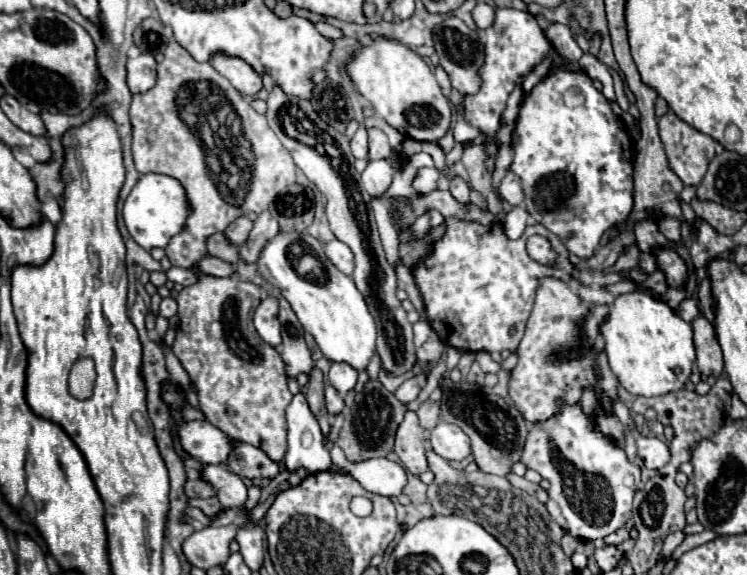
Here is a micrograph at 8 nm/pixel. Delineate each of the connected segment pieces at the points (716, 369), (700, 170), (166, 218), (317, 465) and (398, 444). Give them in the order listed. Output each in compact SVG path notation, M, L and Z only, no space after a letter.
M699 314L693 322L693 342L695 342L695 352L697 352L697 368L705 376L721 376L723 374L723 356L719 350L717 334L713 324Z
M667 112L659 120L659 136L661 136L671 170L683 180L685 186L699 186L699 182L703 180L703 174L707 172L711 158L715 156L715 140L707 134L701 134L699 130L695 130L693 126L677 118L673 112Z
M143 174L139 178L139 182L135 184L135 188L131 190L131 194L127 196L121 214L123 214L123 220L125 220L125 226L127 226L129 234L133 236L133 240L141 248L145 248L145 250L151 250L155 246L165 248L169 238L181 232L181 228L185 224L185 218L189 214L185 190L171 176Z
M299 392L287 406L287 452L283 464L289 472L305 468L309 472L323 472L331 466L329 450L323 444L323 434L315 416L311 414L305 396Z
M407 412L403 422L399 424L399 430L395 434L395 446L393 452L399 456L401 466L411 474L423 474L427 470L425 460L425 438L423 428L419 426L417 414Z

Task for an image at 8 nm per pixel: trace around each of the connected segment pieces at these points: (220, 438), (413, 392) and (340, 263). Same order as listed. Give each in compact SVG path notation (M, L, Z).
M205 420L179 424L177 438L181 448L201 464L221 464L231 452L231 438Z
M425 374L415 376L415 378L409 378L409 380L405 380L405 382L395 390L395 398L399 398L399 402L403 402L403 404L413 402L423 386L425 386Z
M331 240L325 244L325 256L347 276L353 274L355 262L353 262L353 254L351 248L339 240Z

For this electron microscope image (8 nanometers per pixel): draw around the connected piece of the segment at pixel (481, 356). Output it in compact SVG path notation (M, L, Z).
M484 351L476 352L475 358L479 363L482 371L486 374L488 373L497 374L502 369L500 364L497 364L497 366L492 366L492 359L489 356L489 353L487 352Z

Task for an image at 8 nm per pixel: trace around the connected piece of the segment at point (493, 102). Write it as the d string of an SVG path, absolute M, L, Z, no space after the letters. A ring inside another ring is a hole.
M495 8L495 22L485 30L477 28L477 34L479 34L479 40L483 42L483 48L485 48L485 62L479 68L481 88L479 88L479 92L463 98L463 118L473 128L477 128L481 134L487 136L485 168L489 174L493 174L495 160L499 154L497 134L503 128L501 116L507 108L507 98L513 92L517 80L521 76L531 74L535 70L535 66L539 66L549 56L551 42L547 40L547 36L539 28L533 14L523 12L523 10L515 10L515 8Z

